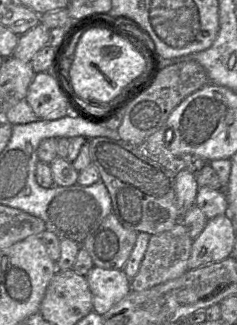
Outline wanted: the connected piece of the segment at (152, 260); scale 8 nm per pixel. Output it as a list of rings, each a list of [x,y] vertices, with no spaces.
[[[182,222],[172,229],[151,235],[131,290],[143,291],[176,279],[188,271],[193,239]]]

